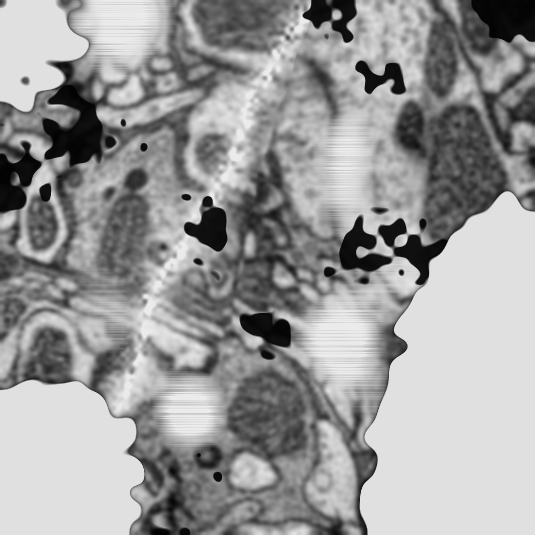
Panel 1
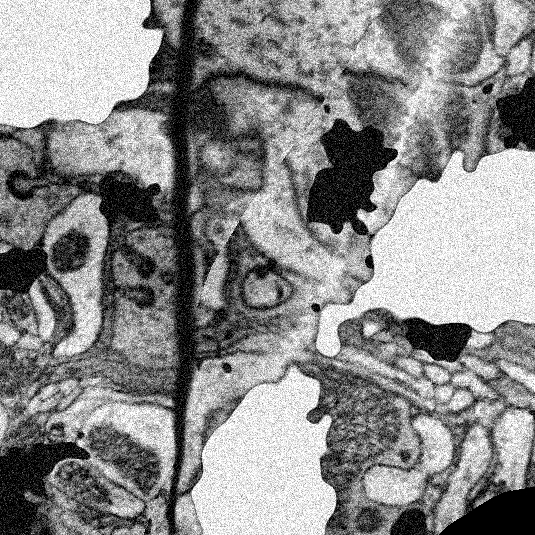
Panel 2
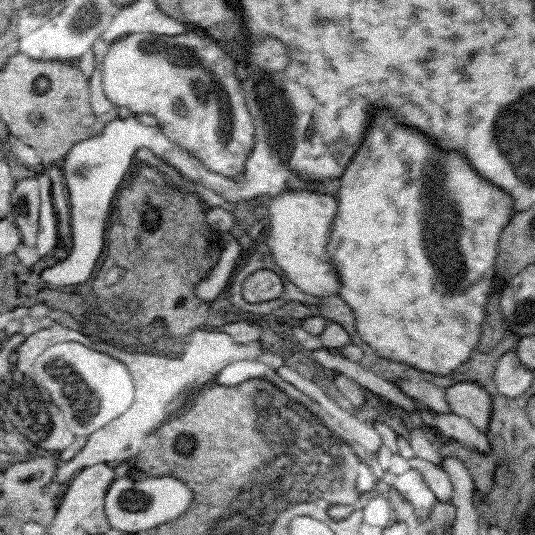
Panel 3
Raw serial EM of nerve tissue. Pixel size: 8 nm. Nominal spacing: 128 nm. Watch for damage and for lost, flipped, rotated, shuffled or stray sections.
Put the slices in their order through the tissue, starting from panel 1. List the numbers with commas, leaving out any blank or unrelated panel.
1, 2, 3

